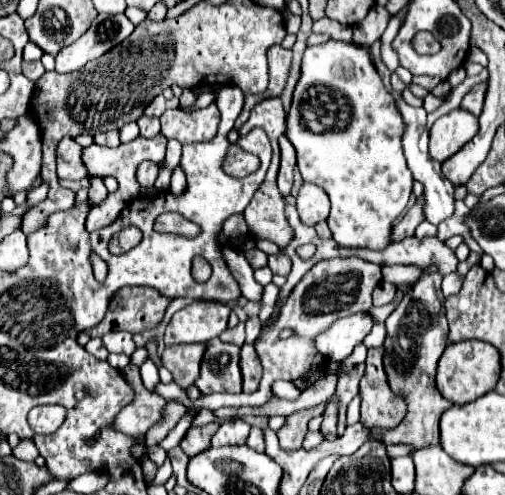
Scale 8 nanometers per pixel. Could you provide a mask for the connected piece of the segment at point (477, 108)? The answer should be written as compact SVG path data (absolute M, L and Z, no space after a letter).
M485 83L473 87L473 89L463 97L463 101L461 101L461 107L463 107L465 111L473 113L475 117L481 115L481 107L483 107L483 85L485 85Z

